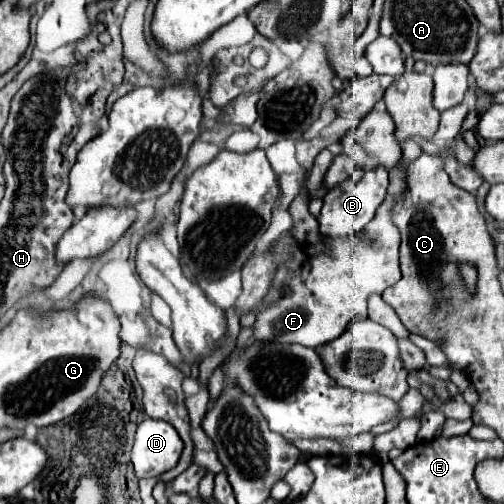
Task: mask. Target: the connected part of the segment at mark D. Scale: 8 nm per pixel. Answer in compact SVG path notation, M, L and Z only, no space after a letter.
M145 419L135 433L133 443L133 467L139 479L159 477L161 473L173 469L181 457L183 441L179 433L167 421Z

